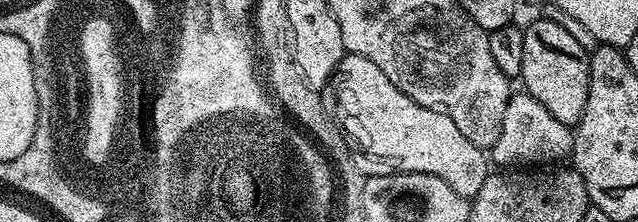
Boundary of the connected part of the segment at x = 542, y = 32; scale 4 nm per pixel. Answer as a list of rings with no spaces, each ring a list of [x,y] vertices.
[[[535,19],[523,27],[525,50],[521,60],[521,83],[526,93],[539,101],[557,121],[574,128],[581,121],[581,113],[585,113],[591,61],[588,48],[583,48],[570,31],[572,28],[567,27],[562,27],[555,19]]]

